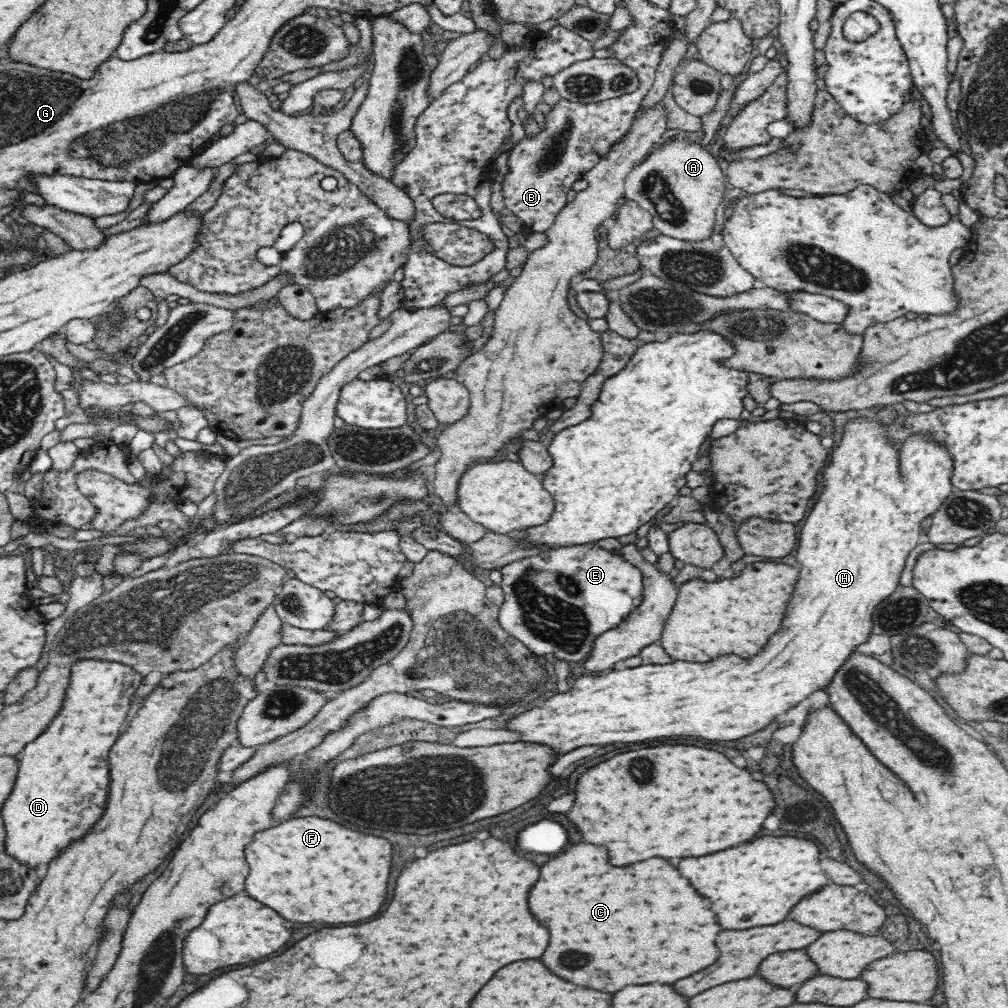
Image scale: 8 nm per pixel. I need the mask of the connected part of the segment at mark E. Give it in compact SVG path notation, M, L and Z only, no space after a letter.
M596 543L546 549L502 568L501 587L505 596L499 606L498 623L514 638L524 643L536 656L553 654L568 662L586 660L600 633L616 628L642 602L642 571L620 553L606 550Z

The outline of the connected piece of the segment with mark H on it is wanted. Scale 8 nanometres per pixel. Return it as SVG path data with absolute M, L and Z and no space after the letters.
M883 405L873 419L858 417L848 422L845 426L841 442L834 448L834 452L830 454L832 457L830 464L822 470L824 490L818 496L818 501L813 506L808 518L806 518L806 522L802 526L803 529L799 534L799 548L796 560L799 566L800 578L796 583L794 596L792 596L792 600L790 600L790 604L786 608L786 614L784 614L784 620L782 620L782 628L774 636L768 638L768 644L764 646L764 652L752 656L748 660L738 658L734 654L726 654L726 656L720 656L720 658L716 658L716 660L712 660L708 664L698 664L698 662L694 664L694 662L678 660L678 662L672 662L672 664L646 664L646 666L639 665L632 668L618 666L602 674L580 675L576 680L572 680L572 690L565 694L555 694L552 697L547 695L545 700L542 701L543 706L534 707L532 710L514 717L507 722L507 727L504 731L508 729L516 731L516 741L524 740L524 742L548 744L558 754L566 754L566 752L570 752L574 748L580 748L580 746L586 746L586 744L616 744L616 742L624 742L626 744L626 742L646 742L646 740L670 738L670 736L700 736L700 738L708 738L708 740L726 740L726 742L730 742L730 740L740 740L746 734L752 734L752 732L758 732L758 730L766 728L770 722L776 720L778 714L784 714L786 710L794 708L798 702L808 698L812 692L824 690L828 686L828 682L832 682L834 672L850 658L854 648L868 640L873 628L872 612L874 612L874 608L898 588L900 574L904 570L908 554L924 539L920 524L924 524L924 518L932 516L940 508L944 499L948 498L954 489L952 485L953 460L947 451L947 445L929 440L927 434L910 434L901 448L897 448L891 442L891 436L884 435L884 431L882 431L883 428L886 430L890 424L892 426L896 416L898 416L896 411L885 409L885 405Z

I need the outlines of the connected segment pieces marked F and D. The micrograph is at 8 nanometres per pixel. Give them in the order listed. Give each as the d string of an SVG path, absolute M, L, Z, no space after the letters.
M294 818L286 820L270 830L258 832L254 842L246 852L246 860L250 866L250 874L246 878L246 892L268 904L280 916L292 922L326 922L326 924L348 924L356 920L370 918L380 912L386 900L388 876L390 876L390 860L392 860L392 844L386 838L370 836L362 832L348 830L326 818Z
M78 660L74 662L70 672L70 683L67 689L67 696L64 700L60 713L48 725L48 728L36 740L30 742L24 749L21 755L17 756L18 768L14 788L3 802L1 808L2 819L4 819L5 851L12 858L15 858L20 864L25 864L30 868L40 868L48 862L52 862L56 856L60 856L60 852L64 852L72 840L82 840L92 826L102 818L104 810L106 810L106 800L108 800L108 788L110 788L110 770L108 770L108 750L112 748L116 740L121 736L126 722L126 716L132 704L132 698L136 694L136 690L140 688L144 675L136 672L132 667L126 666L120 662L108 662L107 660Z

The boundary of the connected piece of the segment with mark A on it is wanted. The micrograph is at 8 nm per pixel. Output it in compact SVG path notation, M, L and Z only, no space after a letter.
M686 132L669 133L662 143L655 146L654 150L652 150L638 165L635 165L628 173L625 180L625 196L636 202L642 209L648 210L648 213L650 213L653 219L653 227L660 231L662 235L676 238L677 240L684 240L685 242L700 242L700 240L704 241L704 238L710 238L713 235L714 226L716 225L715 212L717 206L722 202L722 196L724 196L726 191L724 189L724 184L726 184L727 178L722 173L722 169L720 169L716 158L706 150L706 147L702 147L699 139L694 141L690 139L690 135L688 137L685 136L685 133Z

